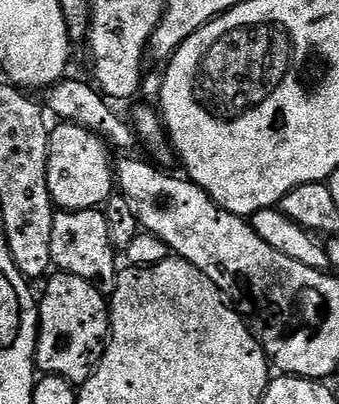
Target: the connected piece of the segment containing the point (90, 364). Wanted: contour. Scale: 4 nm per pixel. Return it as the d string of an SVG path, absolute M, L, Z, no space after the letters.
M55 272L46 283L46 290L40 293L38 306L37 368L43 374L63 377L71 383L87 381L110 340L107 298L103 290L97 289L91 281L71 273Z

